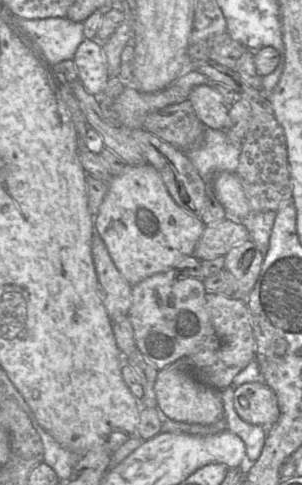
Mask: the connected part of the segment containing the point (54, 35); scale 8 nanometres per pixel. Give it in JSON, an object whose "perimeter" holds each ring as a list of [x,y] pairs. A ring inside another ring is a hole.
{"perimeter":[[[67,17],[17,19],[17,26],[38,47],[51,66],[73,59],[78,46],[84,39],[83,22],[74,22]]]}

